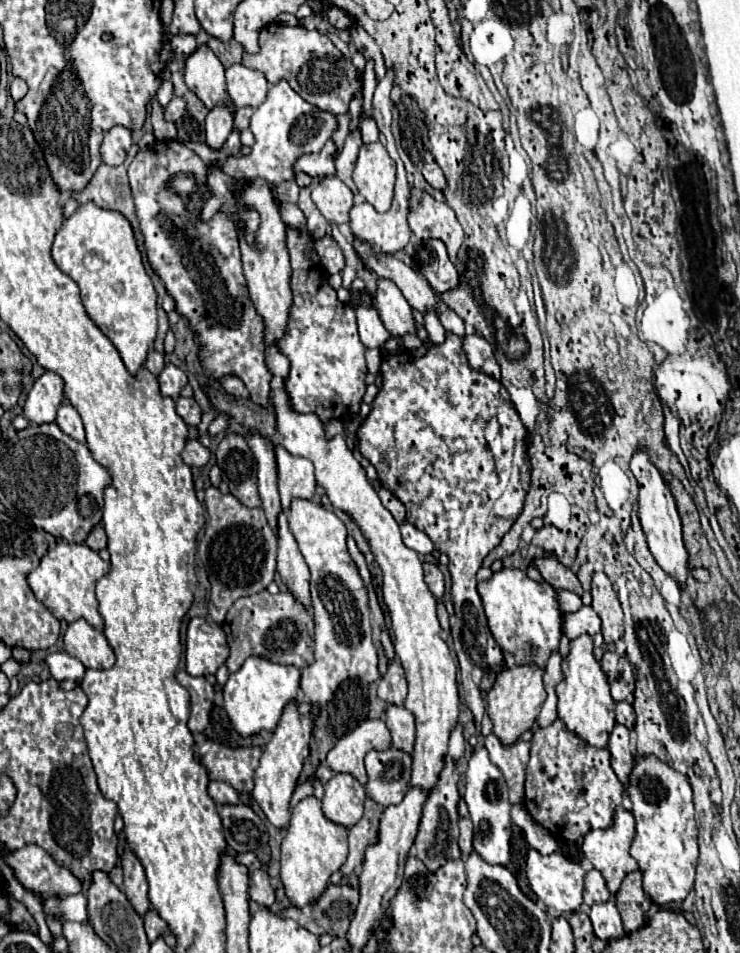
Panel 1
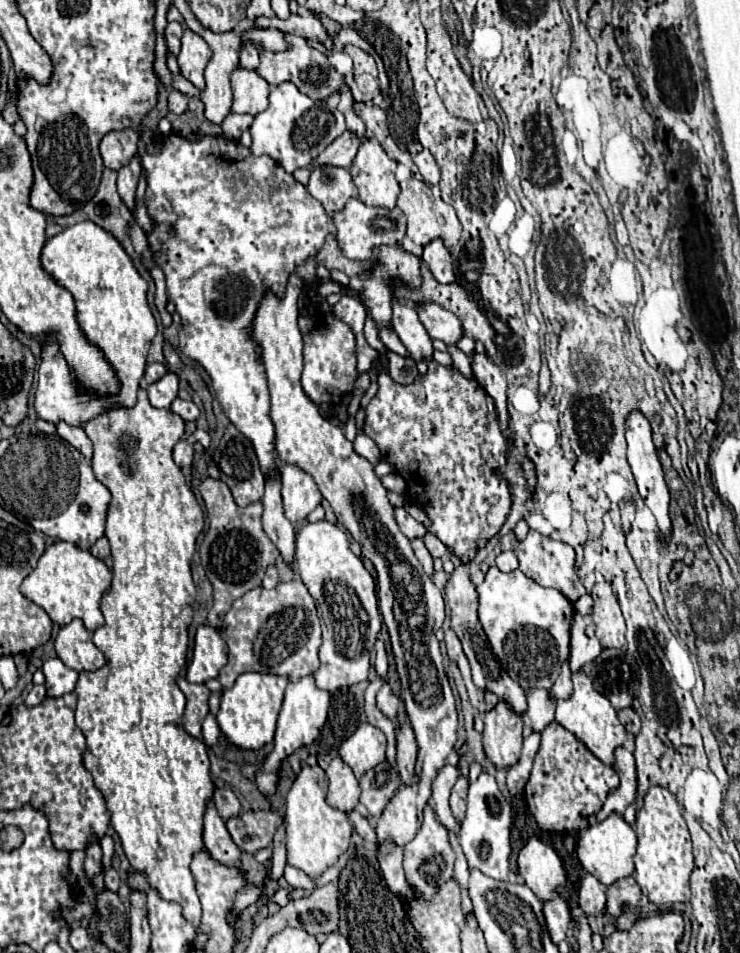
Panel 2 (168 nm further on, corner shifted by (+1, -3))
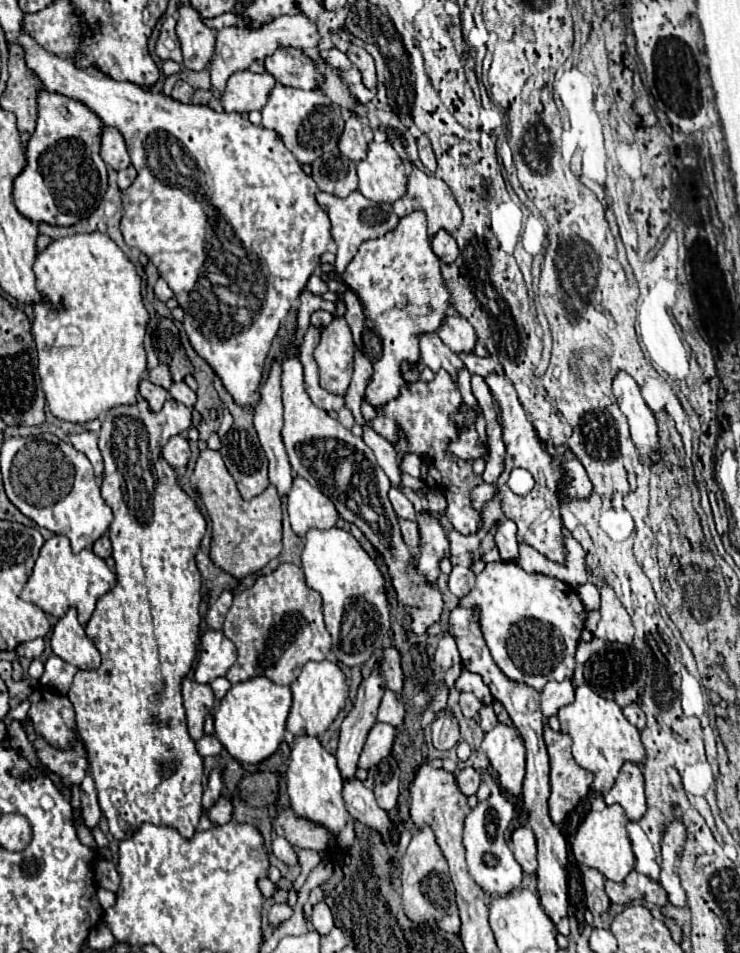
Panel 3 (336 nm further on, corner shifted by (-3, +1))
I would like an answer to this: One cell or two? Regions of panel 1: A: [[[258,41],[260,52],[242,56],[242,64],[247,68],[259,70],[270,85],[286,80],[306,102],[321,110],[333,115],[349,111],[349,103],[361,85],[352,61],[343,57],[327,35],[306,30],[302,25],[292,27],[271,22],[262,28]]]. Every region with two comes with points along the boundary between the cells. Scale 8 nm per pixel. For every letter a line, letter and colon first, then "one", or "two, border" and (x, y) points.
A: one

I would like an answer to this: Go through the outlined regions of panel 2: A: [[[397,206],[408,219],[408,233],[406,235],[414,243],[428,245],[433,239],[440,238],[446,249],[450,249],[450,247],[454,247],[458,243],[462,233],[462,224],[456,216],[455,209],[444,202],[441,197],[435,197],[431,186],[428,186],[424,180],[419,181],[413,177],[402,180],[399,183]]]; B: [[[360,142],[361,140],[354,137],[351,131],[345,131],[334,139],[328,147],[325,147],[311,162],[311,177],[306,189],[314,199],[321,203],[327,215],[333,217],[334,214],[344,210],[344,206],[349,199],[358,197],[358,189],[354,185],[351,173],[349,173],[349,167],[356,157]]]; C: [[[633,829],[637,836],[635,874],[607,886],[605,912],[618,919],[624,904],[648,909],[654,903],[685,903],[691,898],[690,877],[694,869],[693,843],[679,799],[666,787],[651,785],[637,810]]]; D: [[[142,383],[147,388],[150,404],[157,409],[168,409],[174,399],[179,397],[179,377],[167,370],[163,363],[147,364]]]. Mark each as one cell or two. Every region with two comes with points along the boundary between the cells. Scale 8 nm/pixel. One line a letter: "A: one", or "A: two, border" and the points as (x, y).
A: one
B: two, border (310, 168), (324, 165), (348, 168)
C: two, border (633, 875), (635, 883), (650, 904)
D: two, border (167, 372), (156, 381), (145, 385)

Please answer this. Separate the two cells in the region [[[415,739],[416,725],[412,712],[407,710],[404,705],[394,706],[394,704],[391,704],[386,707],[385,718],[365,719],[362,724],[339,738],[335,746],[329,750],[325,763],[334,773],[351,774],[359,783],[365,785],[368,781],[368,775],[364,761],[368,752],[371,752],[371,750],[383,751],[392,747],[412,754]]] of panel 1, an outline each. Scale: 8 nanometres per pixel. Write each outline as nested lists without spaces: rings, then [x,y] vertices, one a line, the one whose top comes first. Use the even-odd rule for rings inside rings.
[[[391,704],[386,707],[385,721],[391,733],[392,748],[412,754],[416,739],[415,718],[412,712],[404,705]]]
[[[385,718],[365,719],[351,732],[343,735],[329,750],[326,765],[334,773],[347,773],[354,776],[362,785],[367,784],[368,775],[364,764],[371,750],[387,750],[391,745]]]

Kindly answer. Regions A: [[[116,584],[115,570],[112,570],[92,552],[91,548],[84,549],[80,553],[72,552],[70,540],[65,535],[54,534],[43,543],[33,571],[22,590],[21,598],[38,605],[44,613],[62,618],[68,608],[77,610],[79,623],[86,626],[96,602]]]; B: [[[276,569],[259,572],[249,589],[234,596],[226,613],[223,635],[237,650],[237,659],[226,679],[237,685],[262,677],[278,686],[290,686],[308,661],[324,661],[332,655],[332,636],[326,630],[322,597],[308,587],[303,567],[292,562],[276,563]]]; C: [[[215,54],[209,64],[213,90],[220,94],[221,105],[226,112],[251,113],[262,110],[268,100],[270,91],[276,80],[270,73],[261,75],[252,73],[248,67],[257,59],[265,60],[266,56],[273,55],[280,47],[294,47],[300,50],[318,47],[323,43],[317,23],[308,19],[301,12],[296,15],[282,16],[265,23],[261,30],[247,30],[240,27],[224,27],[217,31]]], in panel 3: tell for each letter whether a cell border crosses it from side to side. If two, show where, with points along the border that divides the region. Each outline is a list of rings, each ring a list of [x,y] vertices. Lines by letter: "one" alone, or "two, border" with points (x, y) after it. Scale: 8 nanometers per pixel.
A: one
B: one
C: two, border (247, 70), (234, 72), (225, 82), (225, 87), (220, 95)

